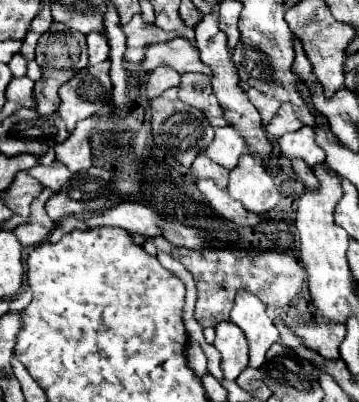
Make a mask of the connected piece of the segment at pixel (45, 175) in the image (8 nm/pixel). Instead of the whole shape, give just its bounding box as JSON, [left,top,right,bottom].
[28,161,72,193]

